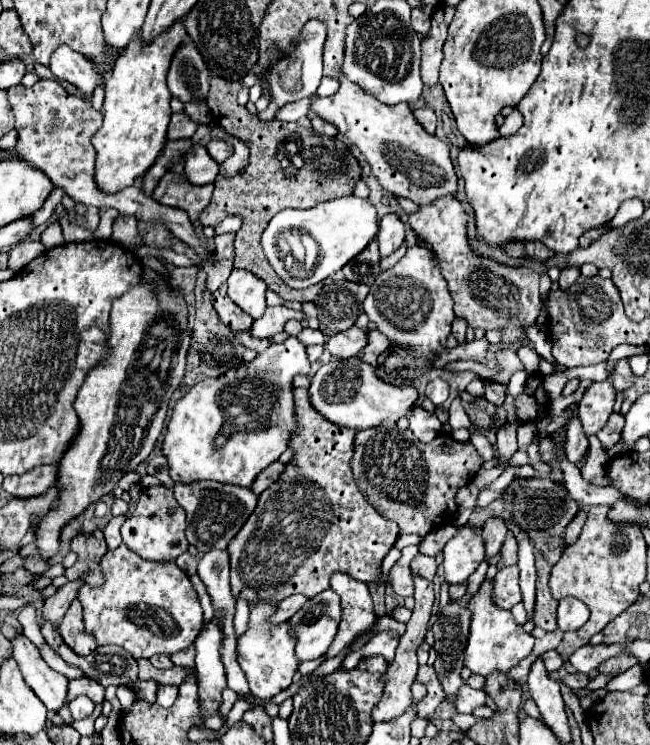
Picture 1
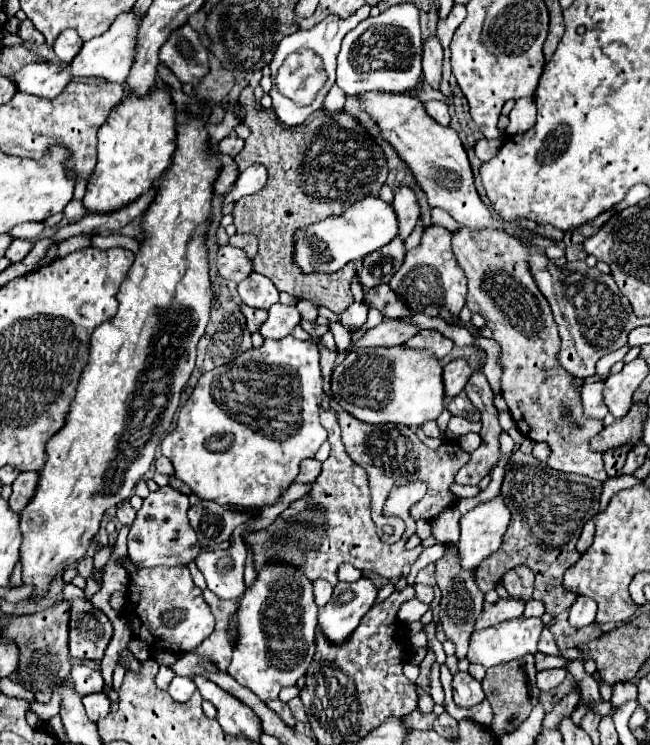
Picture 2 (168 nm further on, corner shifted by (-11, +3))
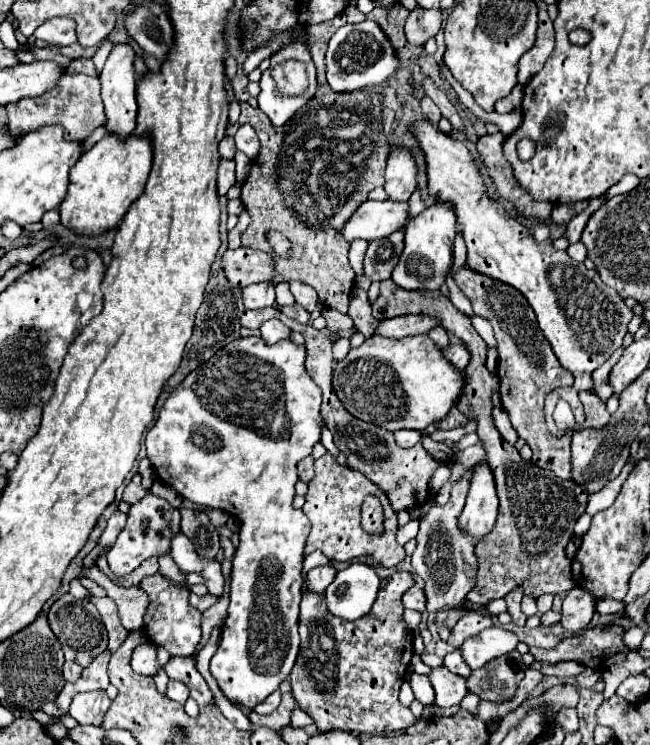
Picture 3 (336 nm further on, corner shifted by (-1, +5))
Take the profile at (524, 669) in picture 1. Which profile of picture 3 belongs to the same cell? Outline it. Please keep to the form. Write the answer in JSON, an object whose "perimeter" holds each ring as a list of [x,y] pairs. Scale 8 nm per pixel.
{"perimeter":[[[534,662],[534,670],[546,674],[546,676],[560,676],[560,678],[572,678],[584,672],[584,666],[578,662],[560,662],[560,664],[546,664],[546,662]]]}

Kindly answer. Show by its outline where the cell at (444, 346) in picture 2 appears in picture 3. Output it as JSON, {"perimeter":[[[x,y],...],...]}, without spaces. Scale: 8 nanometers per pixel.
{"perimeter":[[[442,326],[432,328],[432,330],[428,332],[428,336],[430,336],[430,340],[434,340],[434,344],[436,344],[438,348],[446,348],[446,346],[448,346],[448,334],[446,334],[446,330],[444,330]]]}

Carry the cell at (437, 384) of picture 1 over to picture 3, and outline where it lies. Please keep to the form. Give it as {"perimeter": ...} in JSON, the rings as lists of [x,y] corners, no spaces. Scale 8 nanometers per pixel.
{"perimeter":[[[456,344],[456,346],[446,346],[444,350],[442,350],[442,354],[444,354],[444,358],[458,370],[458,372],[462,372],[464,368],[466,368],[466,364],[468,364],[468,360],[470,360],[470,354],[468,354],[468,350],[466,350],[466,346],[464,344]]]}

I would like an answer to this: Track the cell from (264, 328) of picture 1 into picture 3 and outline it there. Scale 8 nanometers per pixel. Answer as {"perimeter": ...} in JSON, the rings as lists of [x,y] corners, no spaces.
{"perimeter":[[[272,318],[272,320],[266,320],[266,322],[260,326],[260,336],[262,336],[268,344],[276,344],[278,340],[290,336],[290,328],[288,328],[286,324],[282,324],[278,318]]]}

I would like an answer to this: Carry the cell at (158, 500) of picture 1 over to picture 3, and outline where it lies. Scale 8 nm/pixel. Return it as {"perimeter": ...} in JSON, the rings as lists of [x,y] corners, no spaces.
{"perimeter":[[[148,492],[142,500],[130,506],[128,522],[124,530],[118,534],[114,546],[108,550],[106,558],[110,564],[110,570],[118,576],[126,576],[132,570],[136,570],[144,560],[152,556],[168,556],[170,554],[170,542],[180,532],[180,512],[174,508],[168,500]]]}

